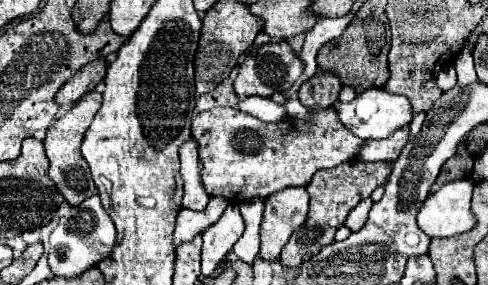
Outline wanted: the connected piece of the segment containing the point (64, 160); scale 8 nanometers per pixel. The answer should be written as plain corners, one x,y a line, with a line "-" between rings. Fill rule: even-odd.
90,91
90,93
86,93
86,97
82,97
78,103
74,103
74,107
64,117
54,121
54,125
46,131
44,147
46,147
46,157
50,161
48,173
50,173
50,179
56,183
58,191
64,195
64,199
70,205
80,205
86,197
92,197
96,193
96,187
92,185
92,175
88,173
88,165
82,159
80,145
82,145
84,133
90,127
100,105
102,105
102,95
96,91

